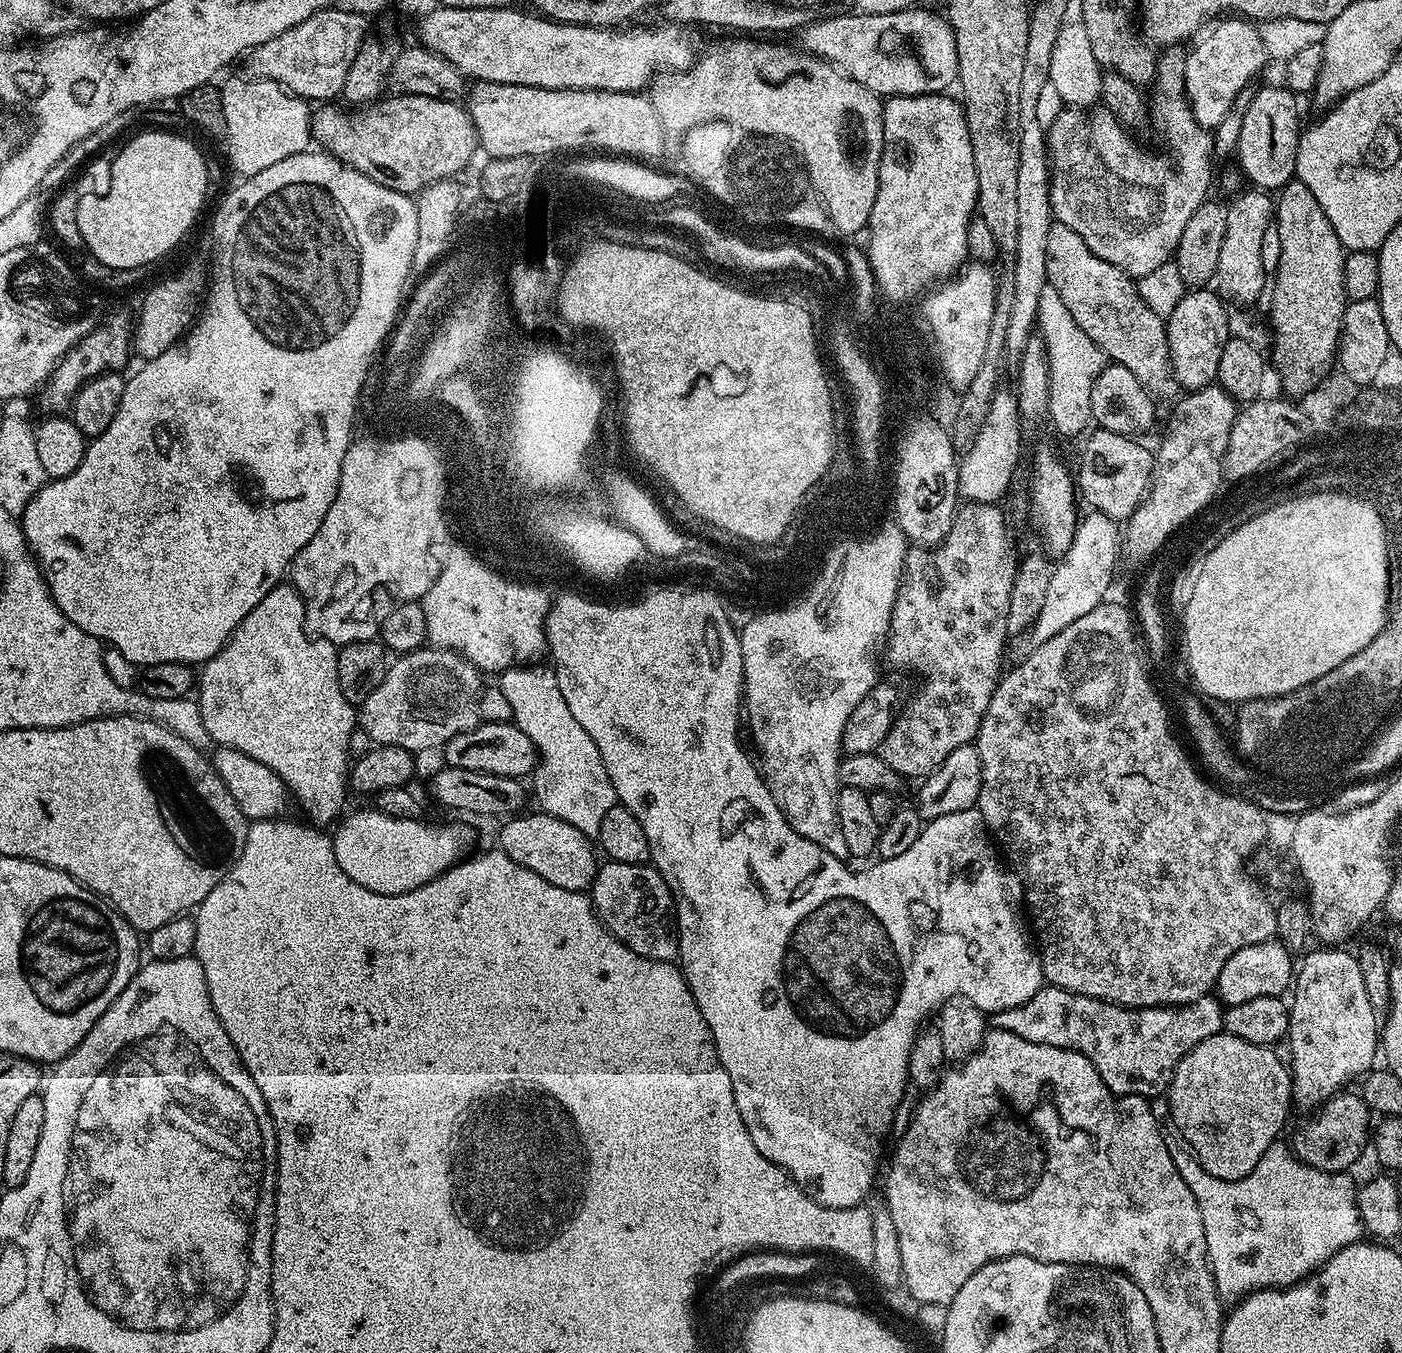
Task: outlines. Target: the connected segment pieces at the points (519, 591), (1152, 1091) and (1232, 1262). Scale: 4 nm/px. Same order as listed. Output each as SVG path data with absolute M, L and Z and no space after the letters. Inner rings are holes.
M458 550L458 554L454 552L448 566L450 568L444 572L444 576L436 578L434 586L420 600L425 614L427 641L433 647L459 652L485 673L498 674L514 665L526 666L541 661L547 653L544 624L552 601L548 590L540 587L534 592L526 590L526 584L506 584L496 576L490 576L464 550Z
M1045 986L1022 1006L991 1013L990 1024L995 1031L1018 1034L1026 1042L1058 1046L1090 1058L1102 1082L1116 1096L1153 1098L1167 1093L1178 1062L1194 1046L1223 1029L1225 1011L1225 1005L1212 994L1175 1008L1121 1008L1086 994Z
M1277 1142L1270 1145L1266 1154L1262 1154L1258 1166L1254 1166L1246 1178L1223 1180L1207 1172L1187 1147L1179 1147L1172 1148L1174 1166L1178 1166L1178 1174L1182 1174L1202 1210L1208 1262L1212 1266L1221 1301L1239 1302L1264 1288L1288 1288L1298 1284L1323 1268L1329 1258L1338 1254L1338 1250L1361 1239L1362 1225L1356 1201L1358 1184L1351 1180L1347 1171L1328 1173L1311 1168L1295 1155L1287 1143Z

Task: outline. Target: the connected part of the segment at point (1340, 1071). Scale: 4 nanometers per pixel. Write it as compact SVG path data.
M1324 946L1319 950L1321 952L1309 951L1303 957L1304 965L1300 964L1295 973L1296 997L1290 1000L1286 1037L1287 1043L1292 1043L1292 1099L1299 1107L1301 1104L1307 1110L1320 1108L1324 1101L1347 1089L1351 1080L1359 1081L1375 1065L1372 1063L1376 1056L1378 1060L1378 1014L1370 1006L1366 982L1362 978L1362 966L1358 966L1351 951L1343 952L1343 947Z

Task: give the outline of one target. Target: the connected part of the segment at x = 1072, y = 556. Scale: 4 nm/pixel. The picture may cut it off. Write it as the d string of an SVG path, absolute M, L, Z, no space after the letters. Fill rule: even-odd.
M1089 511L1086 519L1079 521L1074 542L1052 569L1049 590L1038 618L1028 632L1031 645L1049 641L1071 623L1096 609L1107 599L1116 562L1120 560L1120 526L1115 520L1101 512Z

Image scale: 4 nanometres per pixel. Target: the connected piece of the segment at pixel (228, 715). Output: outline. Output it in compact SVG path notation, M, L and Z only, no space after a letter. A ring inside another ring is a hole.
M281 582L276 585L274 590L270 590L270 594L266 594L266 598L262 598L262 602L258 602L258 606L254 606L254 610L250 610L250 614L246 614L246 618L242 618L242 622L236 627L224 649L203 665L198 676L198 692L200 688L198 703L202 710L202 722L206 722L209 737L217 745L237 748L250 754L250 758L258 758L258 762L270 766L270 770L274 770L274 774L278 774L278 778L282 778L282 782L294 797L295 803L297 800L316 820L334 819L333 821L335 821L345 811L345 809L343 810L344 799L350 796L350 753L348 747L350 746L350 734L357 731L358 728L358 712L342 694L342 686L338 686L337 651L337 645L331 644L328 640L313 638L310 635L304 623L304 600L300 597L300 592L297 588L292 587L291 583Z

